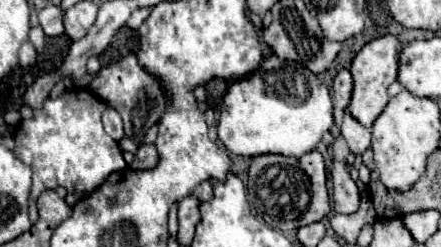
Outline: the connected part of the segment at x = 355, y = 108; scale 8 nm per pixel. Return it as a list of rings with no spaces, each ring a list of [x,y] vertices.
[[[387,34],[387,36],[375,38],[369,44],[365,44],[363,50],[353,60],[351,74],[353,74],[353,80],[355,80],[355,88],[353,88],[353,98],[351,98],[351,104],[349,104],[349,112],[353,114],[353,118],[357,118],[357,122],[361,122],[367,128],[373,126],[375,118],[383,112],[383,108],[389,102],[387,86],[393,80],[397,80],[399,50],[401,50],[401,44],[397,42],[397,38]]]

